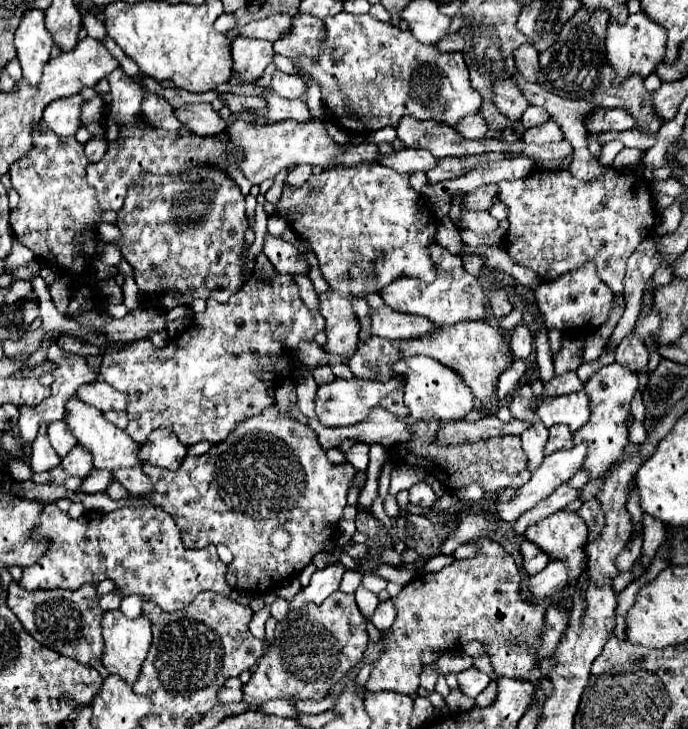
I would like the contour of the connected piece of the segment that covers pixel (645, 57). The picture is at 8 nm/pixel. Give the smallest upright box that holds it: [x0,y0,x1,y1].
[605,12,667,82]

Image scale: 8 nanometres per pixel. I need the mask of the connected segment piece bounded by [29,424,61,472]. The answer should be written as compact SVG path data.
M41 424L39 428L39 434L31 446L31 456L29 456L29 462L31 462L31 470L33 472L47 472L55 466L59 466L61 458L55 454L53 446L49 444L49 438L47 438L47 426Z

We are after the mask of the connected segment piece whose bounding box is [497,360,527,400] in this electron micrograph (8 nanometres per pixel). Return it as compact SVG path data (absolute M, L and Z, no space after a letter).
M515 360L509 370L505 370L499 376L499 388L497 388L497 398L503 400L505 396L511 396L519 388L519 380L525 374L525 360Z

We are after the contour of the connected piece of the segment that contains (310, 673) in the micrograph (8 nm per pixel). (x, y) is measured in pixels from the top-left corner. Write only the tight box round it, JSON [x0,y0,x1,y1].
[243,592,367,704]

